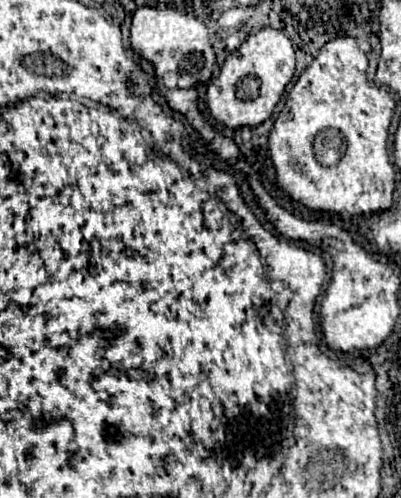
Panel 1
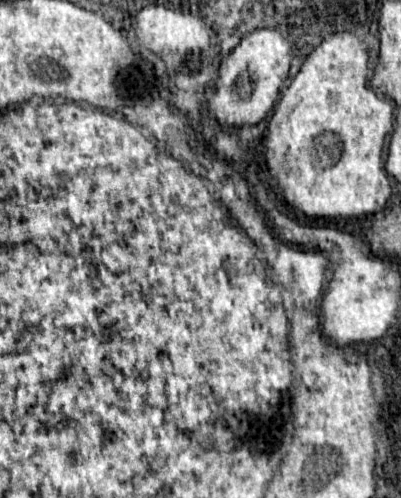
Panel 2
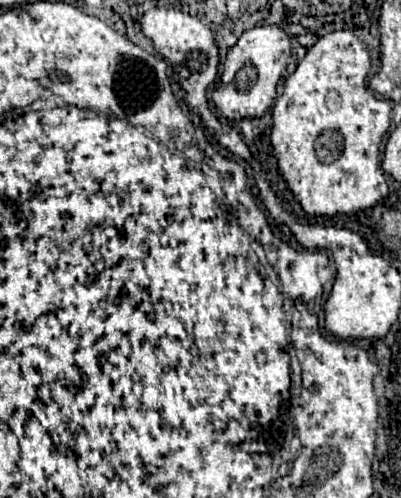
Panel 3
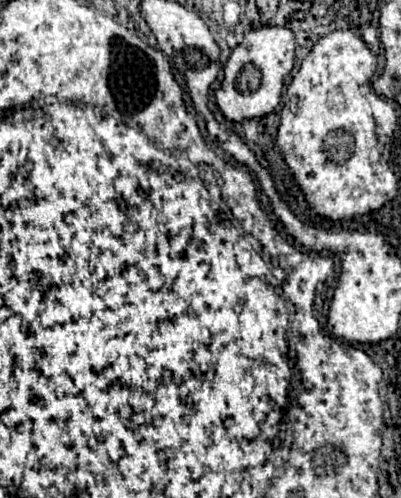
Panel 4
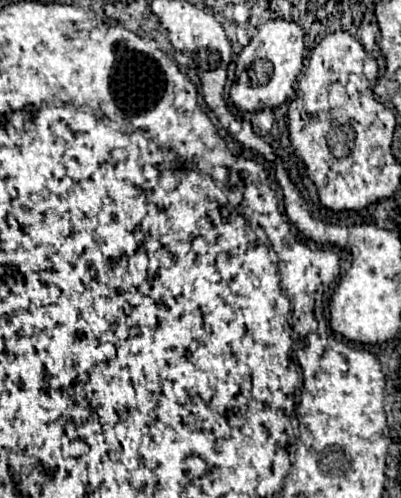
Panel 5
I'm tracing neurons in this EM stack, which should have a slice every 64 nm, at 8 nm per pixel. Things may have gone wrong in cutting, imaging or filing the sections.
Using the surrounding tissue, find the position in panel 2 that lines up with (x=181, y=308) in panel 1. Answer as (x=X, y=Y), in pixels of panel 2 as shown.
(x=180, y=309)

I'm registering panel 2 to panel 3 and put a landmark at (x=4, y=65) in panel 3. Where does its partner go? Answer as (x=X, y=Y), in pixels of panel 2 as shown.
(x=1, y=60)

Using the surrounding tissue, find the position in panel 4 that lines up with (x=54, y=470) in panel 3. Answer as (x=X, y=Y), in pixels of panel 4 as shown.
(x=47, y=466)

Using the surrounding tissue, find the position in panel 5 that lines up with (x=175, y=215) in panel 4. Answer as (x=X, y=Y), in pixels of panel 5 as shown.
(x=177, y=213)

